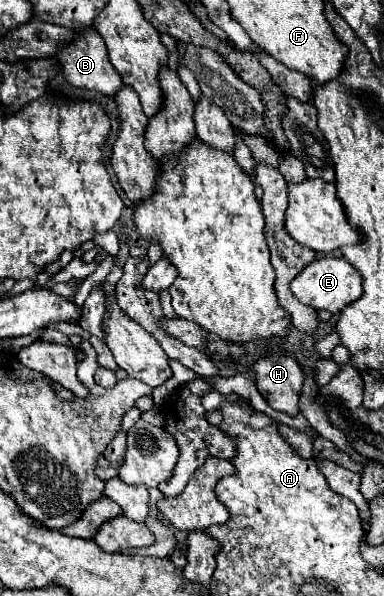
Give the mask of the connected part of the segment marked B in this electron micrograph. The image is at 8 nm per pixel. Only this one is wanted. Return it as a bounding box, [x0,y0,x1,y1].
[57,25,123,95]

